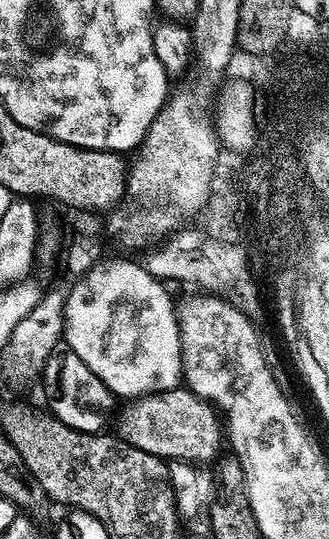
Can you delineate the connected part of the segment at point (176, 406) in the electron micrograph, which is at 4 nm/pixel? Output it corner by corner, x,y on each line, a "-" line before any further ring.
180,386
174,391
143,395
126,403
129,404
122,409
115,428
117,438
124,443
135,445
135,449
143,449
143,453
157,455
166,461
185,460
186,463
209,465
218,458
217,450
221,443
223,447
222,420
218,412
195,392

